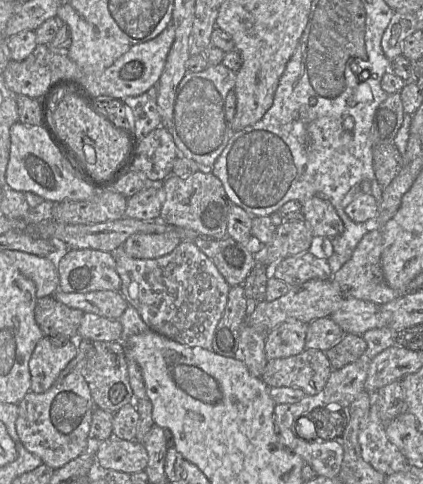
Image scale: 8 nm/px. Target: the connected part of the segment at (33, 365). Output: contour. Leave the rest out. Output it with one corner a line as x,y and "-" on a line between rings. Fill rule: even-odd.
43,336
36,344
28,362
30,372
30,391
34,393
46,392
55,382
62,370
76,356
78,352
77,340
67,340
61,346
55,346
50,337

